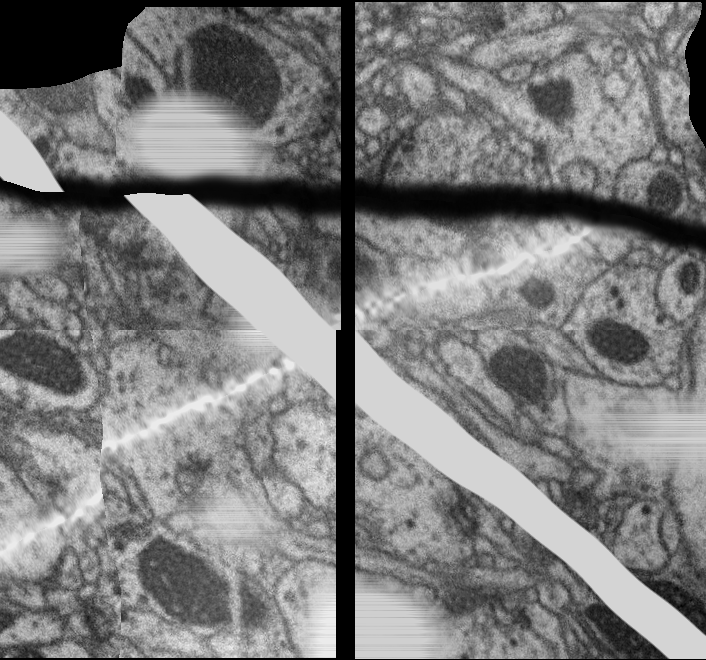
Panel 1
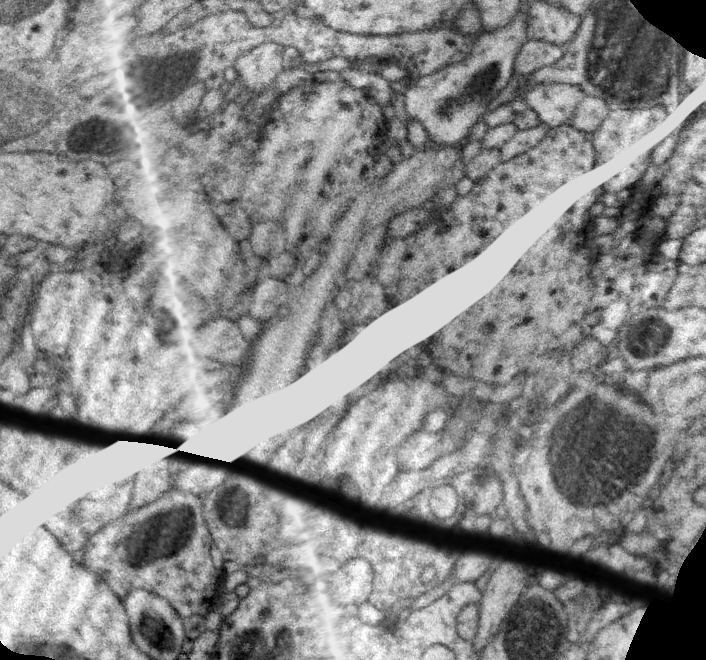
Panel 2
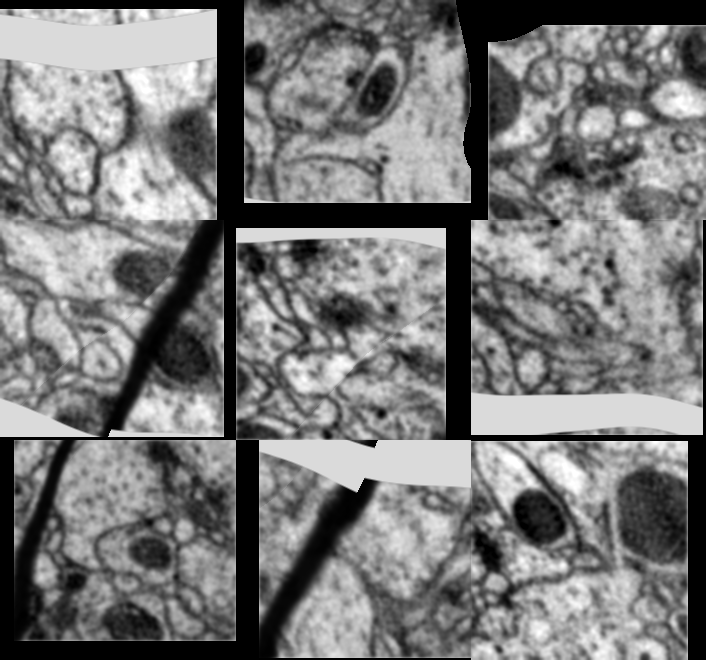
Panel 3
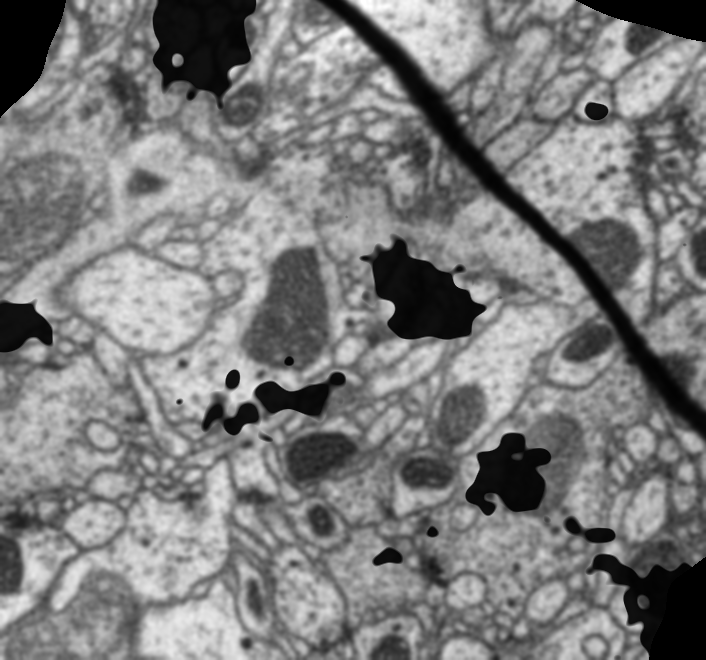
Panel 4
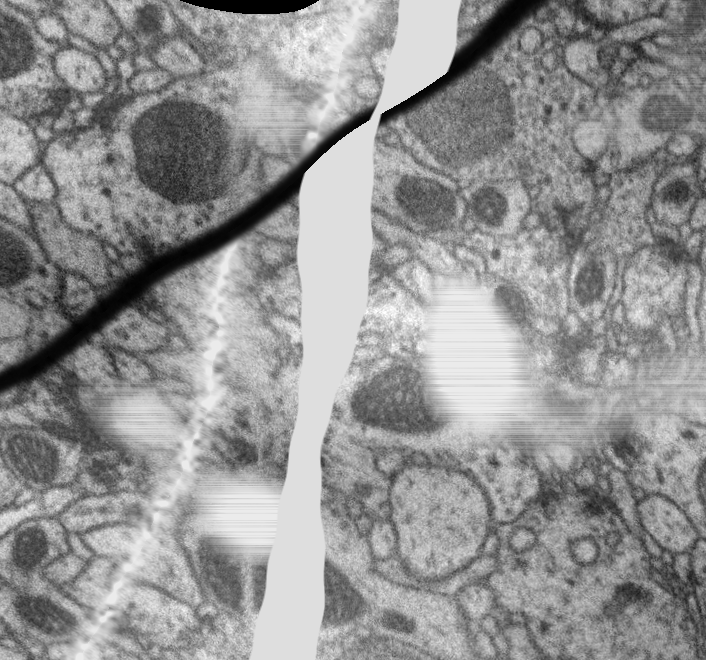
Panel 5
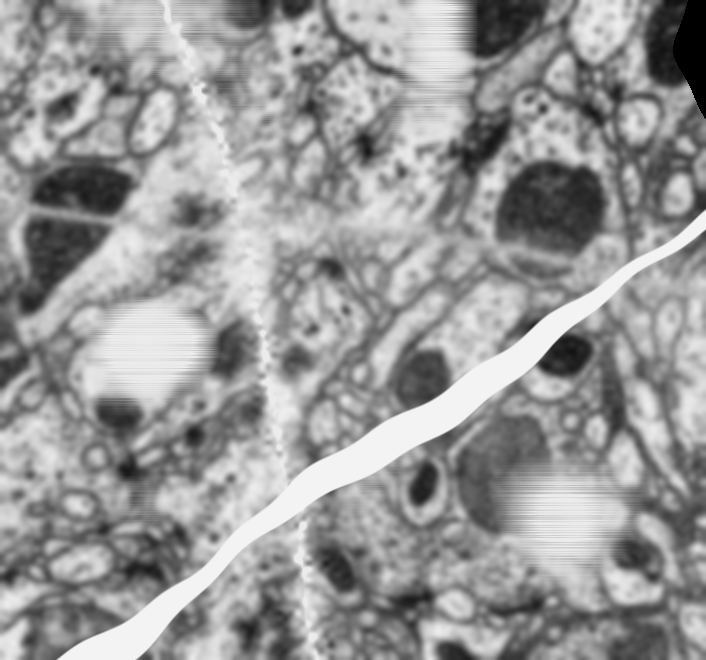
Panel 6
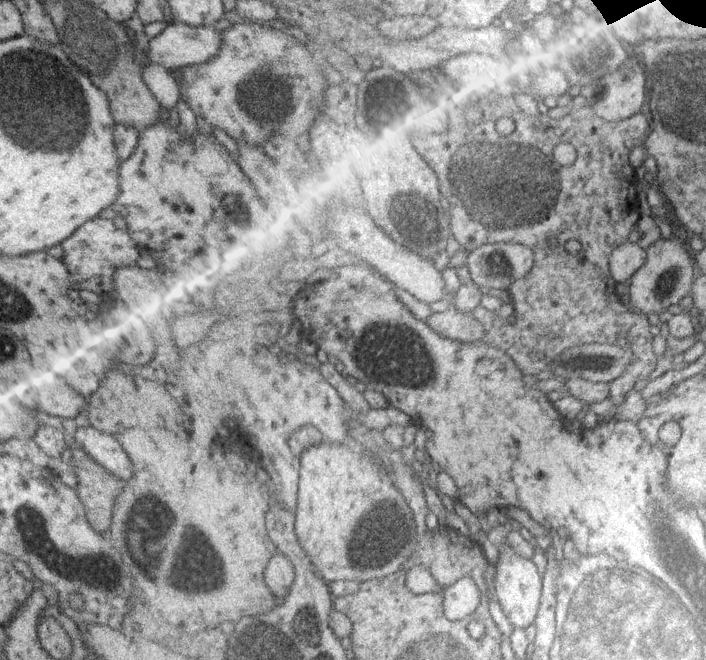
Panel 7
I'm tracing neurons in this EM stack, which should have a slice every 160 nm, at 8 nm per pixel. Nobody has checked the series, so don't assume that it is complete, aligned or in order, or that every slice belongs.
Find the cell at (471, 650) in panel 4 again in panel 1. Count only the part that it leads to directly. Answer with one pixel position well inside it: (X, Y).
(653, 193)

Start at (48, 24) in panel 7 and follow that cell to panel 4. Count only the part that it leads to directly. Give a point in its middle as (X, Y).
(555, 99)

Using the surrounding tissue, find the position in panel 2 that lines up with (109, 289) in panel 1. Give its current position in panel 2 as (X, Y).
(433, 181)

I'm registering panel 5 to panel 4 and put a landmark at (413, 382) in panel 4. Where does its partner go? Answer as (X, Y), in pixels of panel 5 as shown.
(425, 265)

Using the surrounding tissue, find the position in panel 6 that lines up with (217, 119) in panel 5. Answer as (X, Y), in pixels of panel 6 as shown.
(578, 244)

